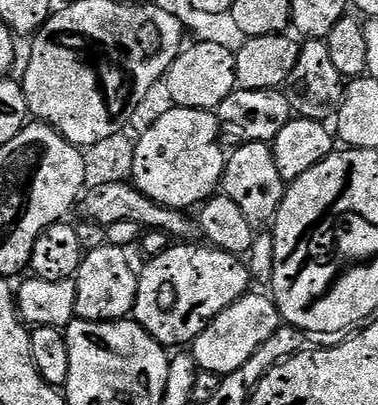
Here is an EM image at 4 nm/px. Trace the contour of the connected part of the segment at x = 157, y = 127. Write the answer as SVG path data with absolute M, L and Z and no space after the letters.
M179 106L167 109L141 137L138 136L131 181L147 198L187 211L200 206L218 190L226 165L226 152L221 149L219 120L212 110Z

